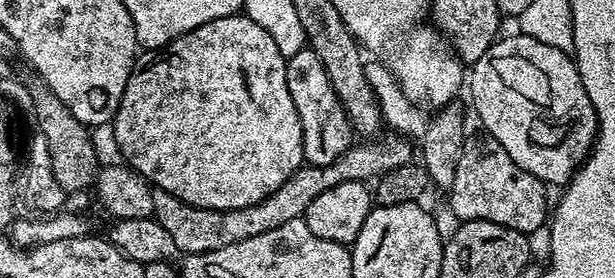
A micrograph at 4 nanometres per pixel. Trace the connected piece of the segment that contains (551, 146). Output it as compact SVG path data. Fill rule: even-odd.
M500 36L491 44L489 51L485 51L485 55L470 66L469 89L471 85L475 113L484 125L480 126L489 136L497 139L505 151L509 151L509 159L513 159L517 167L529 171L529 175L548 187L566 186L579 172L580 165L591 156L591 149L599 135L599 116L589 95L585 95L572 54L557 51L557 47L548 47L546 43L537 43L537 39L532 37L514 36Z

